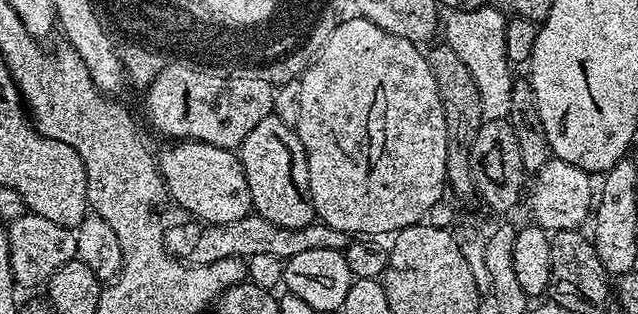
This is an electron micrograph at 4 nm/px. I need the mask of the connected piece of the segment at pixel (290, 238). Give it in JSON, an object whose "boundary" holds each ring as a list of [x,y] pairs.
{"boundary":[[[255,213],[242,218],[240,221],[228,223],[192,225],[176,225],[168,227],[164,234],[165,248],[175,258],[184,260],[195,266],[212,264],[214,261],[225,260],[226,257],[249,259],[254,255],[271,254],[288,260],[292,256],[304,253],[306,249],[344,250],[350,242],[345,231],[326,226],[325,223],[313,221],[310,226],[302,229],[286,229],[285,226],[274,225]]]}

